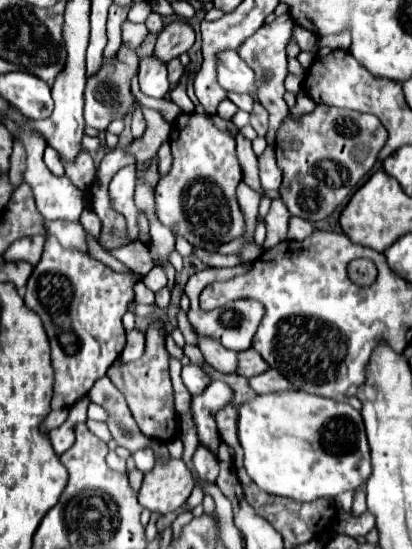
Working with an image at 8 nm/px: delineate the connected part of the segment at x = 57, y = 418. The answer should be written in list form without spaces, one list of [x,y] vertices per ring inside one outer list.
[[[58,410],[58,412],[52,412],[46,420],[44,420],[44,432],[50,432],[52,428],[56,428],[56,426],[60,426],[64,420],[68,418],[68,410]]]

